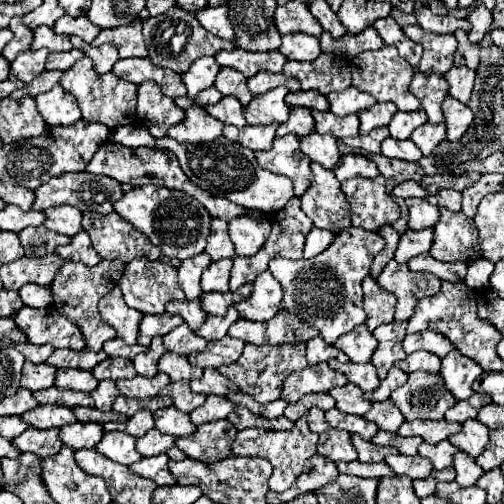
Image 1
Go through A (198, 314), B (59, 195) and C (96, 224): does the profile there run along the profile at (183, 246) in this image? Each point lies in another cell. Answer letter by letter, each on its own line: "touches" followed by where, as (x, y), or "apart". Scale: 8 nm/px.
A: apart
B: touches (116, 201)
C: touches (139, 230)

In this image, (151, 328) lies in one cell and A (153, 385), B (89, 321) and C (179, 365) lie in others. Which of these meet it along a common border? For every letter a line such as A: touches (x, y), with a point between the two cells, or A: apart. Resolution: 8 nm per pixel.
A: apart
B: apart
C: apart

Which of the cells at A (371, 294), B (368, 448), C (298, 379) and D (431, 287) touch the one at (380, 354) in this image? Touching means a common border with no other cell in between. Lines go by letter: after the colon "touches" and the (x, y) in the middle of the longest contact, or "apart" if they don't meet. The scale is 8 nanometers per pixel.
A: touches (382, 324)
B: apart
C: apart
D: touches (400, 320)

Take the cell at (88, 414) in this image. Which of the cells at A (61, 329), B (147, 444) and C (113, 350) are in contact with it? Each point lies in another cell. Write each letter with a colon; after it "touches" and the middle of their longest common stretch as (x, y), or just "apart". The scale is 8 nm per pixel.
A: apart
B: apart
C: apart

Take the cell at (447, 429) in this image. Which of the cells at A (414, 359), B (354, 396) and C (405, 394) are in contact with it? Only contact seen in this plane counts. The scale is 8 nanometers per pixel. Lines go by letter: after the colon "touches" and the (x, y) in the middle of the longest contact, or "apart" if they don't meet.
A: apart
B: apart
C: touches (424, 419)

